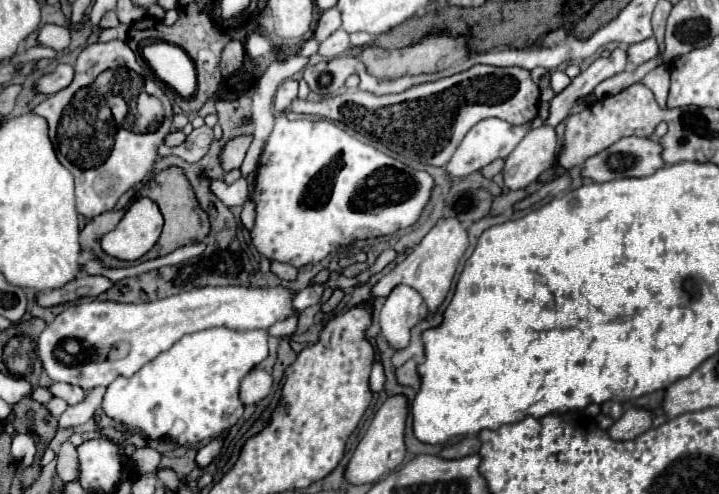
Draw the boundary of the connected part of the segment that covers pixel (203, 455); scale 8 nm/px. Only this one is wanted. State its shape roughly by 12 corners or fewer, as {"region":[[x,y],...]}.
{"region":[[224,436],[212,440],[200,448],[196,464],[208,466],[212,458],[220,452]]}

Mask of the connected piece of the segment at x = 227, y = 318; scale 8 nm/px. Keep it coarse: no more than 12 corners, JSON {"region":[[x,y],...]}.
{"region":[[284,288],[82,300],[38,338],[52,382],[134,376],[180,336],[270,328]]}

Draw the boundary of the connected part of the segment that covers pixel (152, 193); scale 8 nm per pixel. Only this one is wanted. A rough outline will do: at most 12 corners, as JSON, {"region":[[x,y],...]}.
{"region":[[168,166],[140,190],[164,230],[146,258],[202,242],[210,218],[184,170]]}

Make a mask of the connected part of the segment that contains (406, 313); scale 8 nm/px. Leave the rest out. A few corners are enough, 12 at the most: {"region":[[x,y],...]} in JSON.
{"region":[[396,286],[380,310],[390,348],[410,344],[420,322],[422,296]]}

